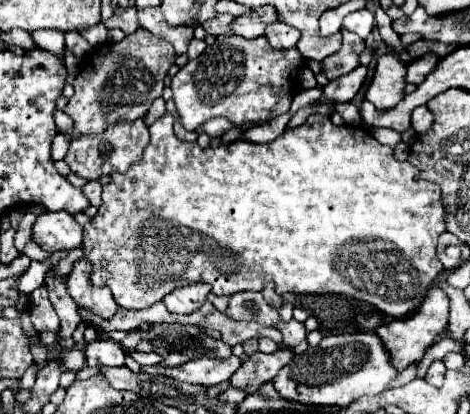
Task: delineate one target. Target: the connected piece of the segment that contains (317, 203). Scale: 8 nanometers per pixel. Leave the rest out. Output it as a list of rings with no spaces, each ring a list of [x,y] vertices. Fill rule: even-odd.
[[[163,113],[163,121],[155,121],[151,127],[151,143],[143,151],[143,161],[131,165],[127,173],[111,173],[111,183],[103,187],[103,203],[97,215],[83,229],[85,257],[95,265],[91,281],[95,285],[107,285],[113,291],[113,299],[125,309],[147,309],[161,301],[171,289],[193,281],[203,281],[213,287],[215,295],[235,295],[239,291],[253,291],[257,285],[273,281],[277,293],[307,293],[307,295],[345,295],[373,305],[387,317],[405,317],[419,309],[433,277],[443,271],[437,259],[437,239],[445,231],[445,209],[441,201],[439,185],[421,179],[419,169],[409,161],[397,161],[391,147],[381,145],[371,133],[355,125],[333,125],[327,115],[309,115],[301,127],[285,131],[281,137],[267,145],[255,145],[247,141],[235,141],[231,145],[219,145],[217,149],[201,149],[197,143],[179,141],[173,133],[173,115]]]

